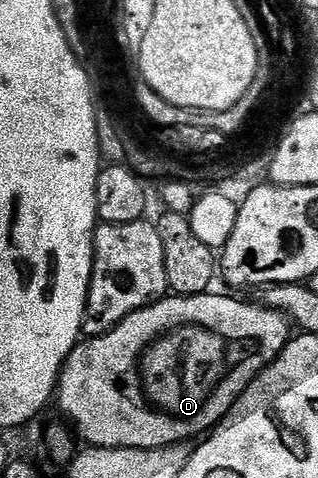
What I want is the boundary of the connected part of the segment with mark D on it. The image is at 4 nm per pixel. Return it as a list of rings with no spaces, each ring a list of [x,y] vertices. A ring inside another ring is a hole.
[[[213,293],[190,298],[166,296],[139,312],[131,312],[111,332],[78,341],[57,379],[55,406],[57,402],[69,417],[68,425],[80,441],[82,438],[90,447],[107,449],[159,449],[188,443],[191,440],[188,438],[212,431],[228,414],[242,392],[291,341],[291,323],[284,314],[264,304],[252,306]]]

